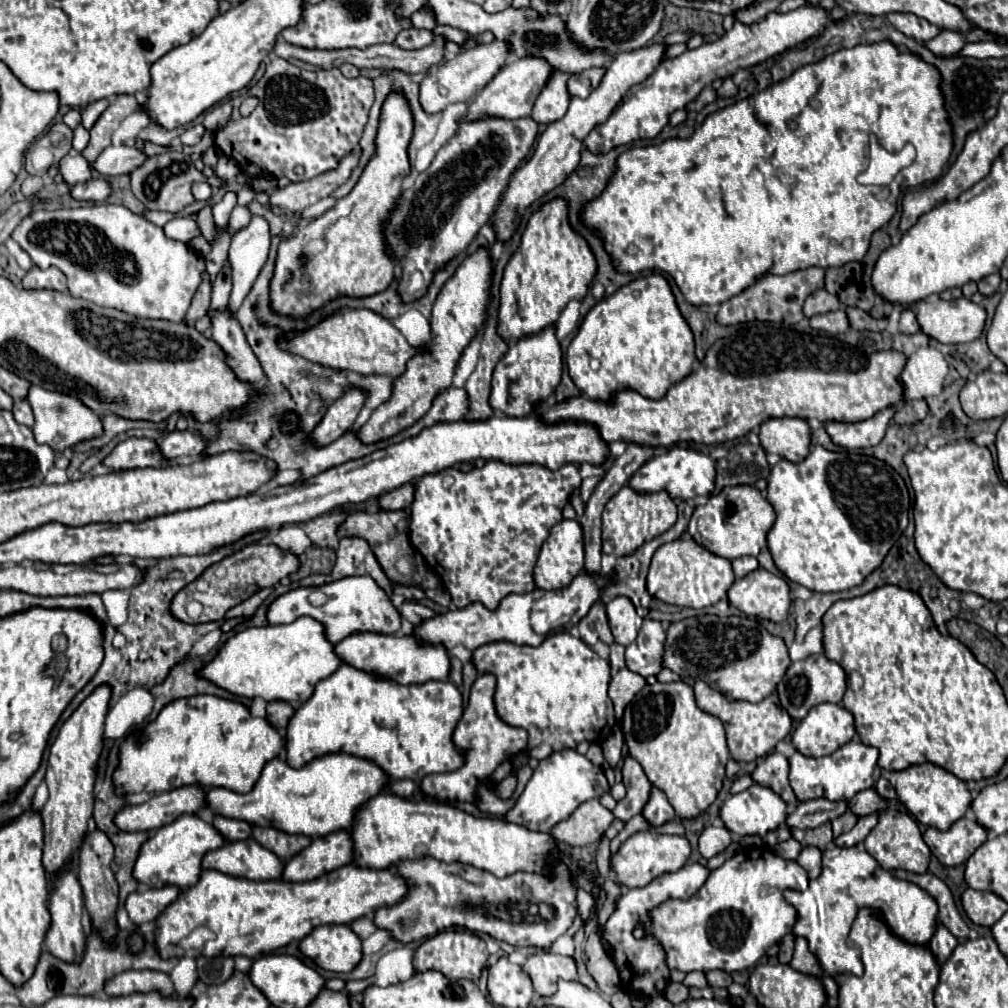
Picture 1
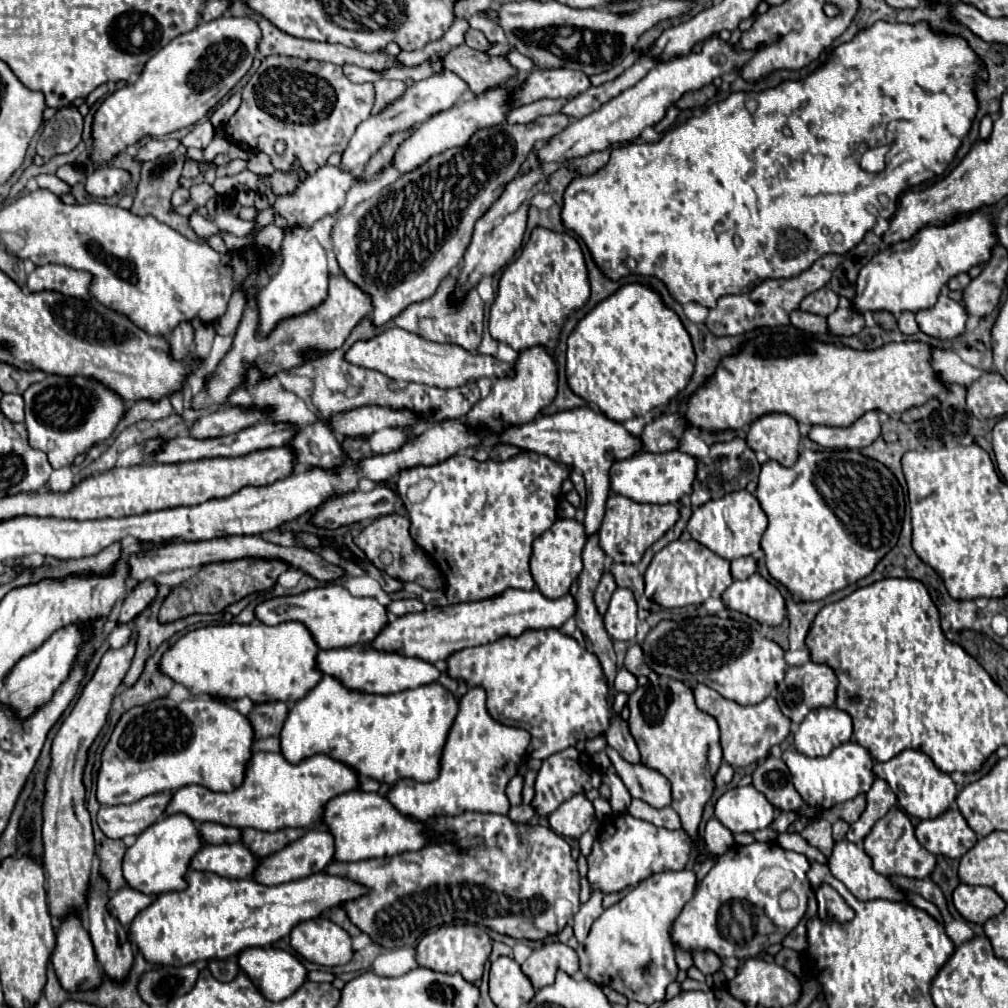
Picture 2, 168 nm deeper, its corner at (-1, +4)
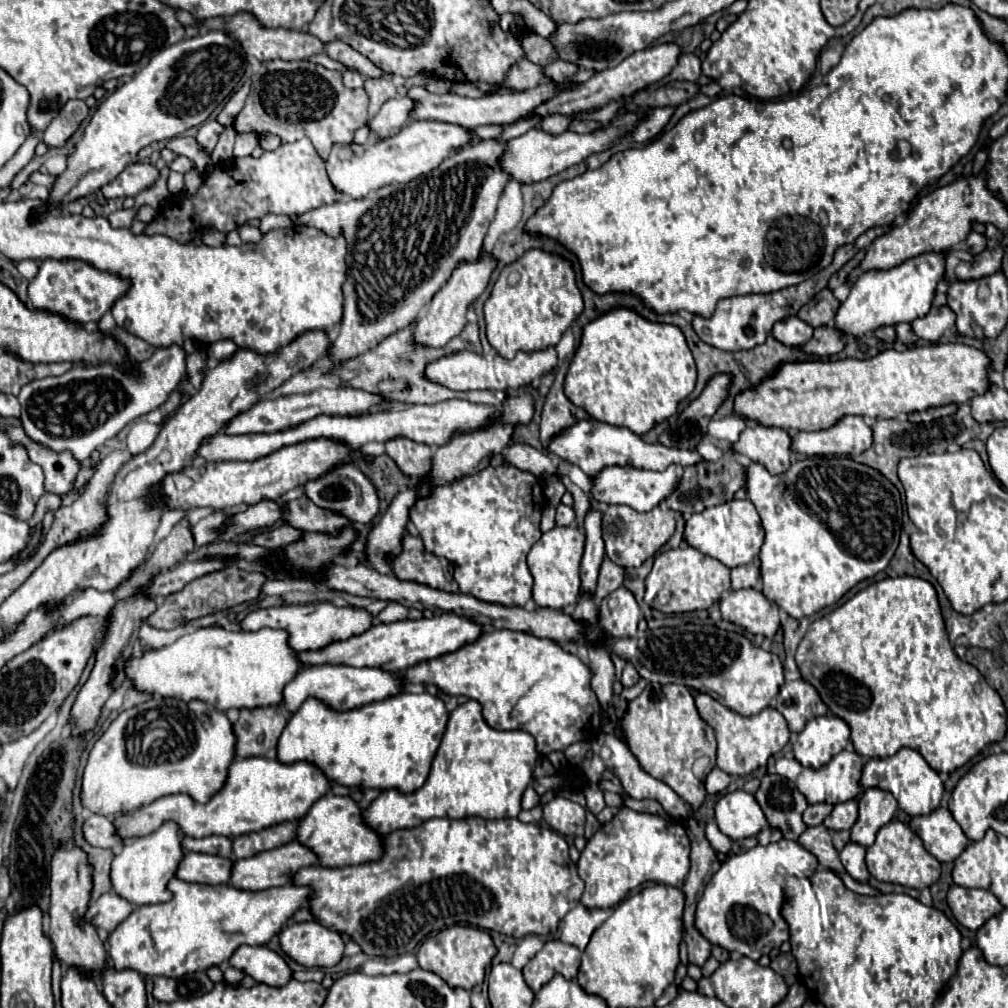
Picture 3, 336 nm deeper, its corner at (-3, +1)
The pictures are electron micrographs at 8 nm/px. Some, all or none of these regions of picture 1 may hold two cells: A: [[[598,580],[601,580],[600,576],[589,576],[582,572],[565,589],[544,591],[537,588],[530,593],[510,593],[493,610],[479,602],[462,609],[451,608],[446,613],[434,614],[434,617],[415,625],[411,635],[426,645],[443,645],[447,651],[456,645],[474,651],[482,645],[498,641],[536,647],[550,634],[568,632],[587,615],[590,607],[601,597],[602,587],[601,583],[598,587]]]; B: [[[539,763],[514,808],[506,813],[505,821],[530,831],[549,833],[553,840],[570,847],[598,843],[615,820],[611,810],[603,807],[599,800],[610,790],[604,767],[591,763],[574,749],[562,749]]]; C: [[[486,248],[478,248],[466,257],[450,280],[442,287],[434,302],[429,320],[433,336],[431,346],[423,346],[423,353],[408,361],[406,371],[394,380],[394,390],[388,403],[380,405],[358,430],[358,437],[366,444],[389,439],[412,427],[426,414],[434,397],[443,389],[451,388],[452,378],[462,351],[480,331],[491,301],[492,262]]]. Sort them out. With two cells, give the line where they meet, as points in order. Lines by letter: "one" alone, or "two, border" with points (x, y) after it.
A: one
B: two, border (598, 799), (595, 797), (584, 800), (549, 832)
C: one

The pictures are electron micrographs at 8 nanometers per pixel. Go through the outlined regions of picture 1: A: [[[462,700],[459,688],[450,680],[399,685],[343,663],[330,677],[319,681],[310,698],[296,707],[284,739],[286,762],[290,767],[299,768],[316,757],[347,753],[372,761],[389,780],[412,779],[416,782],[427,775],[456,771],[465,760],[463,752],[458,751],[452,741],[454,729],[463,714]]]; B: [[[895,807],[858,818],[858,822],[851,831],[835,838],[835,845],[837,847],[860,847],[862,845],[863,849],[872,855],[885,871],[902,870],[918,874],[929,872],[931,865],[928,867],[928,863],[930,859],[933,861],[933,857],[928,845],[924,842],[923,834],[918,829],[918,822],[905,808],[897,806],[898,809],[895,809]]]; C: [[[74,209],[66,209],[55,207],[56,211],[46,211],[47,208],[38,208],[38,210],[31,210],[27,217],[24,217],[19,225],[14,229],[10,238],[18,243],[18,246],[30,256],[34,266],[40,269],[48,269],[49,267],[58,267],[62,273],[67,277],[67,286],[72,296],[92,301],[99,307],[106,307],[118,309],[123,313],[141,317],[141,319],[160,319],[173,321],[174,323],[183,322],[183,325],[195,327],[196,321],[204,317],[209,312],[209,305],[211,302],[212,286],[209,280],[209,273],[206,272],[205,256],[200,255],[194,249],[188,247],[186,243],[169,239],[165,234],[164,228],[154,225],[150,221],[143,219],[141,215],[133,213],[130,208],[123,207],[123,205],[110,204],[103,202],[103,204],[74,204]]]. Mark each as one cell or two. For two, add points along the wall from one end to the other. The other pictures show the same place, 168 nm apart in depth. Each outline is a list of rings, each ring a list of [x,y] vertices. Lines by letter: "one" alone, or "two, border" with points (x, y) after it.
A: one
B: two, border (879, 813), (877, 822), (869, 831), (862, 844)
C: two, border (205, 271), (202, 274), (202, 281), (193, 294), (182, 317), (183, 321)

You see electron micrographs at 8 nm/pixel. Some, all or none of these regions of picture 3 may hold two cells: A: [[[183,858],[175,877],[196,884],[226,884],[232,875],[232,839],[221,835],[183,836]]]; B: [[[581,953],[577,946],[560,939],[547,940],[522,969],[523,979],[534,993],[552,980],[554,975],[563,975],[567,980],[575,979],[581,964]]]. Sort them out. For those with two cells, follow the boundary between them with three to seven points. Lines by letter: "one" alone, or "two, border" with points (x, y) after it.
A: two, border (184, 853), (187, 851), (211, 852), (215, 855), (231, 858)
B: one

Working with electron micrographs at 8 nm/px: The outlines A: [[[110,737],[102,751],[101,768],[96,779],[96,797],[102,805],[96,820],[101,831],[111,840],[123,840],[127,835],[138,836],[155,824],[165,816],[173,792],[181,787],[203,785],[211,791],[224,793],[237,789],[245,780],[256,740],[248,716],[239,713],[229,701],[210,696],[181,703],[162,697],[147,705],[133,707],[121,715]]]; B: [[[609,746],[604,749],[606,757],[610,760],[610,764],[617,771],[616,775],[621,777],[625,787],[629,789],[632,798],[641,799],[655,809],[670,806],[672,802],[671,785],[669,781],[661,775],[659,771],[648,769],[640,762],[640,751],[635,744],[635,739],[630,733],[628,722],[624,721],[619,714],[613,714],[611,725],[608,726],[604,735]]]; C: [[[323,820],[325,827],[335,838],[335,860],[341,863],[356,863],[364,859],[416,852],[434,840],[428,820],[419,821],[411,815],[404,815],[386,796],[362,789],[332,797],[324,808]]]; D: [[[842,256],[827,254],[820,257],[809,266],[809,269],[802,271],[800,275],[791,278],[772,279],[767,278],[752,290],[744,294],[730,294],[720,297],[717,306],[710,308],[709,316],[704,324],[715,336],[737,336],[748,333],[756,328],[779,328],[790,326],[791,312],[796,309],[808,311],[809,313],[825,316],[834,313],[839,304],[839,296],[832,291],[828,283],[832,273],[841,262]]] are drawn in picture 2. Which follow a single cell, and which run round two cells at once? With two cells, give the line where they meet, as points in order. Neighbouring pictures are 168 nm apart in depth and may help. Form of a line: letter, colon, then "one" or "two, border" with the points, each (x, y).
A: two, border (172, 792), (154, 792), (130, 803), (104, 804), (102, 806)
B: two, border (609, 746), (612, 746), (629, 762), (633, 764), (639, 763)
C: one
D: two, border (827, 286), (825, 285), (808, 293), (800, 301), (800, 308)

